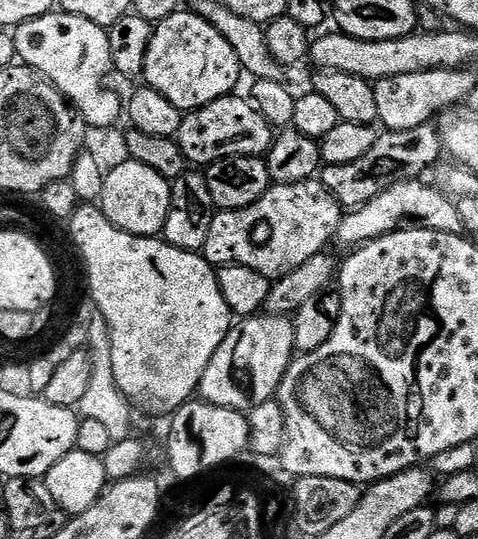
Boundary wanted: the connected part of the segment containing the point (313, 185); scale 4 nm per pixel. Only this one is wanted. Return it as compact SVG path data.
M319 180L273 184L250 207L217 212L210 223L202 255L214 267L241 265L275 279L325 252L328 240L331 242L336 236L341 216L342 206Z

